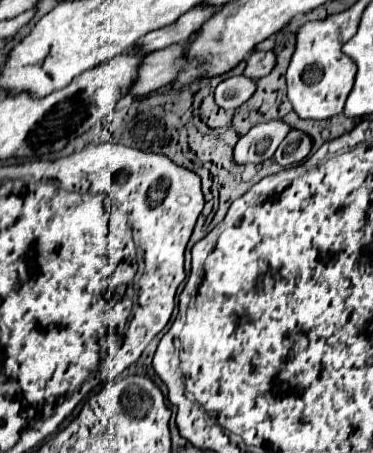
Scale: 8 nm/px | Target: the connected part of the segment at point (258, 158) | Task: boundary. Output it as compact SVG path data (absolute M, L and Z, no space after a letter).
M280 119L260 123L252 127L234 147L234 161L236 163L252 163L260 165L268 159L272 159L276 147L284 141L292 127Z

